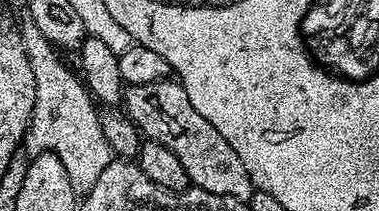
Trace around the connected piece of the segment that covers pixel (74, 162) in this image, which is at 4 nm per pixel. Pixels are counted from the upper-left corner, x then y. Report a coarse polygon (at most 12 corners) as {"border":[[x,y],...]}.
{"border":[[41,33],[27,155],[57,154],[76,193],[113,159],[100,109]]}

